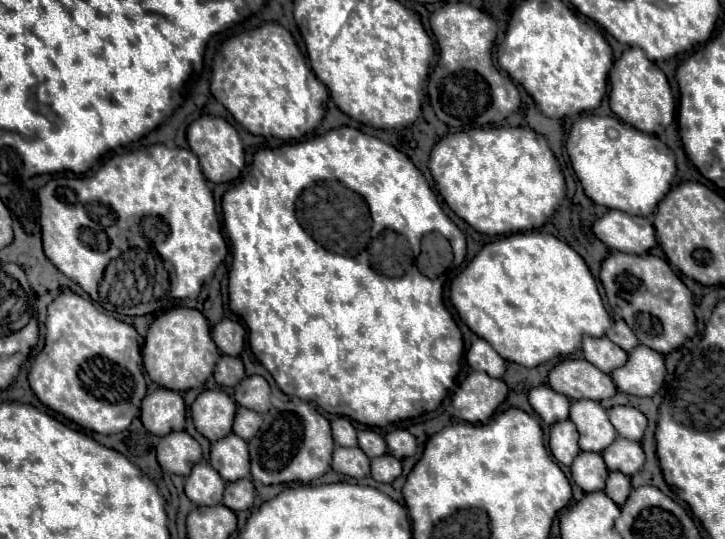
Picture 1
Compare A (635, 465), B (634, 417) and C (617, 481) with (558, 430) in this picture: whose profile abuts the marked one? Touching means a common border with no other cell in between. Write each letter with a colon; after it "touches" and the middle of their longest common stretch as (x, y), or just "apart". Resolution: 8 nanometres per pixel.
A: apart
B: apart
C: apart

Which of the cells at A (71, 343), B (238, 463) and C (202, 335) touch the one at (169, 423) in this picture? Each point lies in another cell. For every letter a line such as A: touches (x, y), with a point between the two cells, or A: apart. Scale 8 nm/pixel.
A: touches (141, 402)
B: apart
C: touches (168, 388)

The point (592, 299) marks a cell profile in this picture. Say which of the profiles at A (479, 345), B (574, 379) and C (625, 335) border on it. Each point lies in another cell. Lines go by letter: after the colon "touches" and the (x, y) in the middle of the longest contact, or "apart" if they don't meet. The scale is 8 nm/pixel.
A: touches (492, 347)
B: touches (563, 357)
C: touches (610, 326)

